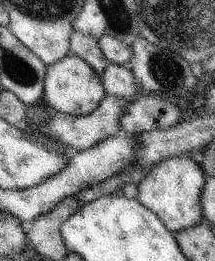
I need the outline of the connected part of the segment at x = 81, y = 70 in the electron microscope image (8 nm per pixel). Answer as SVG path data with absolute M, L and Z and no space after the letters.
M68 54L60 61L50 64L45 73L43 97L45 103L56 112L73 116L87 116L91 114L106 97L101 76L94 68L76 54Z

